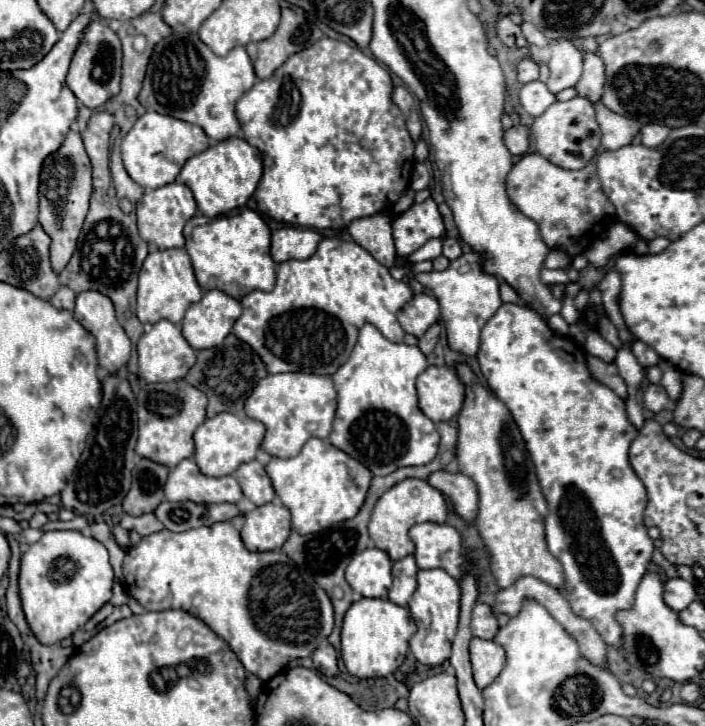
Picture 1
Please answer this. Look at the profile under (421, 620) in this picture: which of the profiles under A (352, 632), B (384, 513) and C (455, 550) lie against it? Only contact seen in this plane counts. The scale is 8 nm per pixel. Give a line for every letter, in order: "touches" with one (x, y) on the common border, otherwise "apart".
A: touches (414, 632)
B: apart
C: touches (442, 569)

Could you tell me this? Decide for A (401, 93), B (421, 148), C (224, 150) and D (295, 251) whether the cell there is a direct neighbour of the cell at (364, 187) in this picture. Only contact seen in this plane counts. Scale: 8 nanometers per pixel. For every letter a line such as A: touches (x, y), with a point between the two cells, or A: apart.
A: touches (402, 114)
B: touches (413, 153)
C: touches (260, 157)
D: touches (303, 227)

